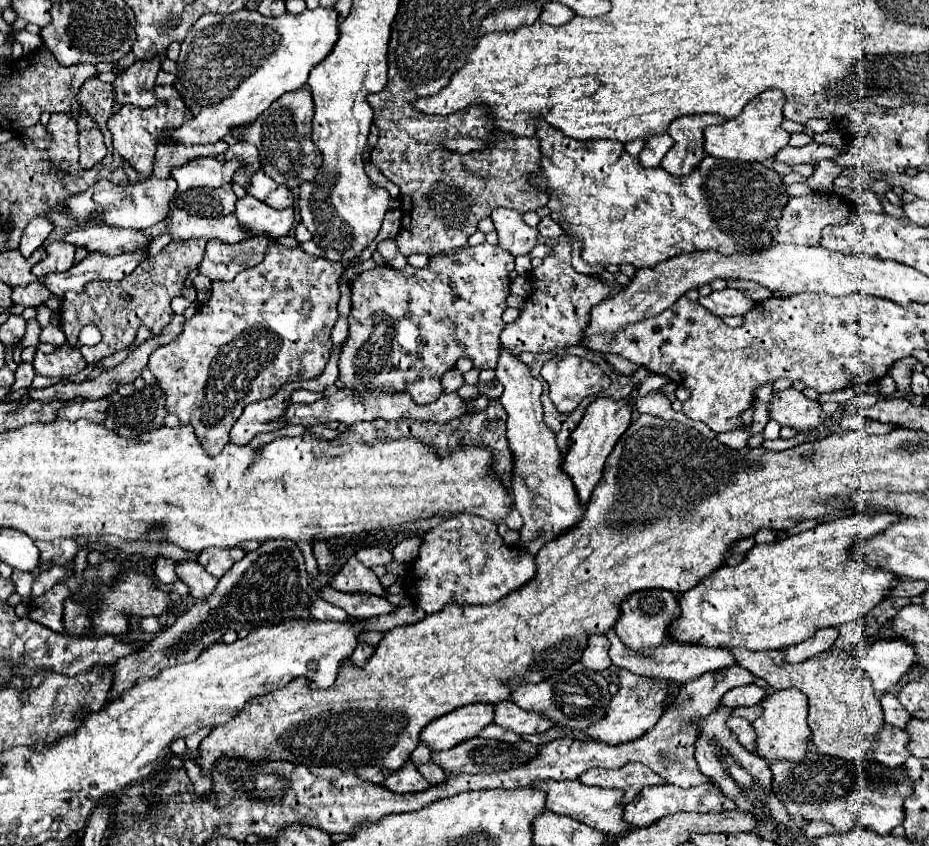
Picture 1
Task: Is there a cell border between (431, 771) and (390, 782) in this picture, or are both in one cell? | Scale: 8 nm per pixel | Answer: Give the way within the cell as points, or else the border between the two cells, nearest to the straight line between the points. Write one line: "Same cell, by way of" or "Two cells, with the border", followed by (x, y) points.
Two cells, with the border (416, 766), (418, 773), (420, 773), (422, 777), (425, 777), (426, 781), (429, 781), (431, 786)

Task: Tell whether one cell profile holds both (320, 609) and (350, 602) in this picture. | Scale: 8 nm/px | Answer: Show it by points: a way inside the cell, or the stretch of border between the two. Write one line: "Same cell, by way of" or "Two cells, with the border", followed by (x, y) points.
Two cells, with the border (317, 596), (325, 599), (332, 605), (336, 605), (336, 607), (344, 609), (349, 615), (350, 620)

